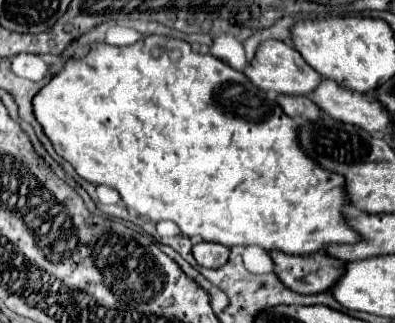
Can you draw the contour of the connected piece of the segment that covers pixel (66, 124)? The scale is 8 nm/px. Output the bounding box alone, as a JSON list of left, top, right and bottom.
[33,35,357,255]

